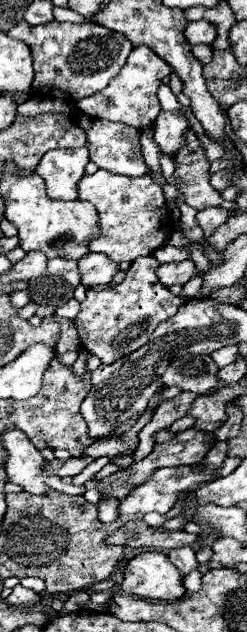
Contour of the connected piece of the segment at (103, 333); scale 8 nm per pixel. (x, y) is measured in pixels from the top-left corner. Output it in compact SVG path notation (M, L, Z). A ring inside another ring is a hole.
M140 256L130 264L126 278L110 290L88 290L86 300L80 304L80 312L74 318L74 326L80 334L82 346L92 354L102 354L104 364L112 364L122 356L138 350L148 342L148 336L156 326L176 314L178 306L186 300L172 294L156 276L154 256Z

